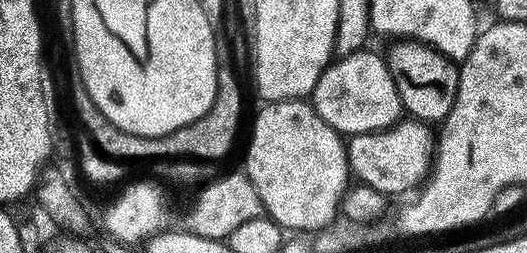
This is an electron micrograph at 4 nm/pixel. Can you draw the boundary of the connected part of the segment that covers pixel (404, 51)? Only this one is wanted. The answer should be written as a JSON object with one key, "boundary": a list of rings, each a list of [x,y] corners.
{"boundary":[[[403,40],[394,46],[390,54],[387,54],[387,61],[396,87],[399,88],[404,111],[412,119],[429,126],[444,123],[458,100],[460,67],[421,42]]]}

